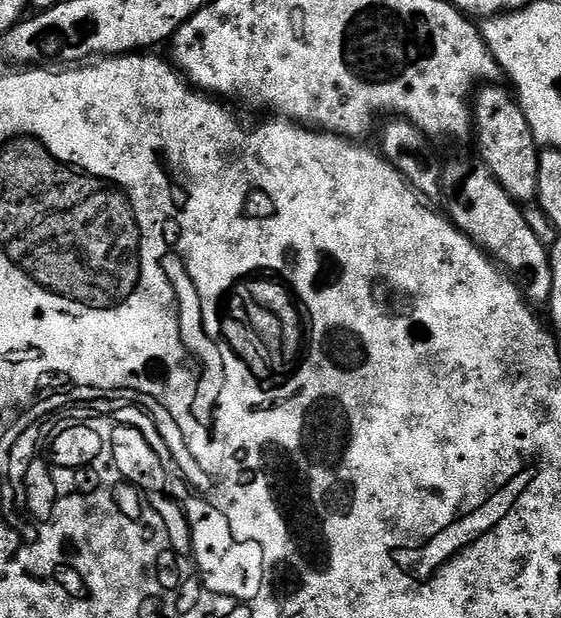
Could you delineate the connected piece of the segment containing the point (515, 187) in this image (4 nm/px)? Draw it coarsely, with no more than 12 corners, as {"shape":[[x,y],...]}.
{"shape":[[508,90],[471,99],[476,154],[516,203],[532,204],[541,151]]}

